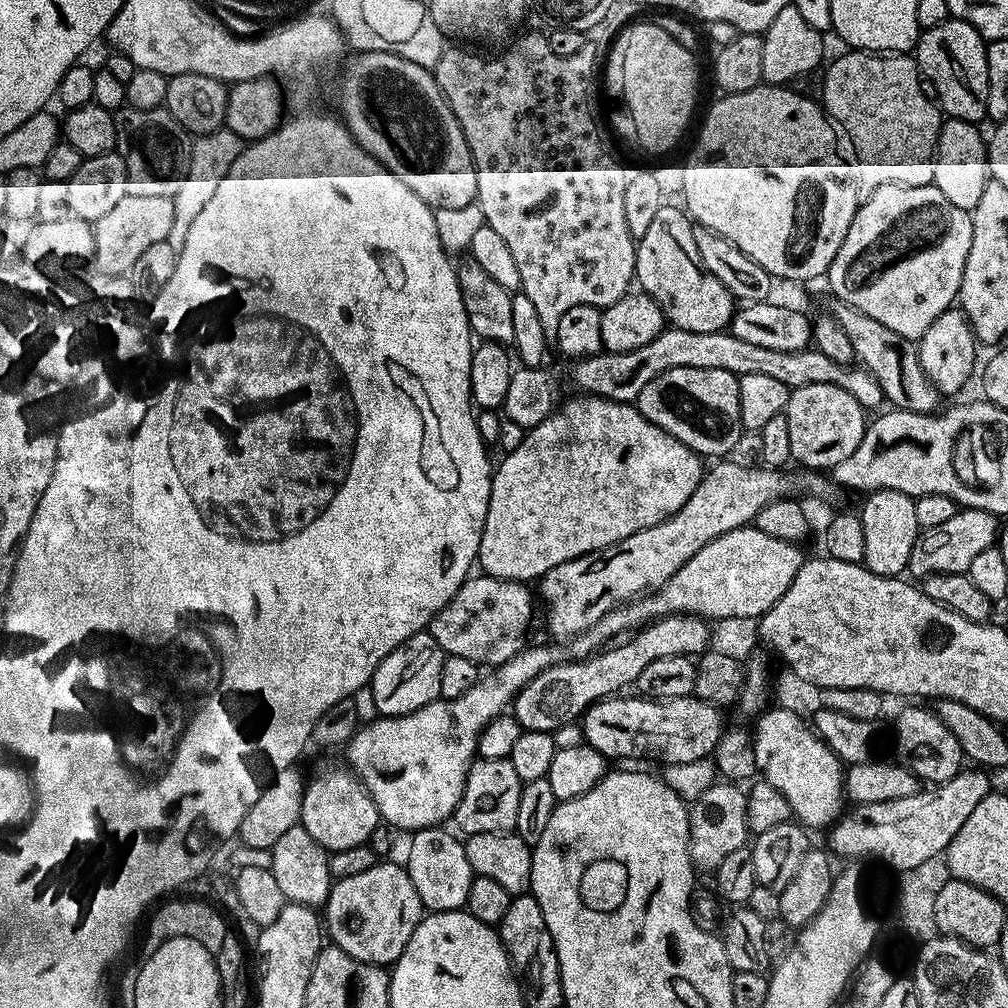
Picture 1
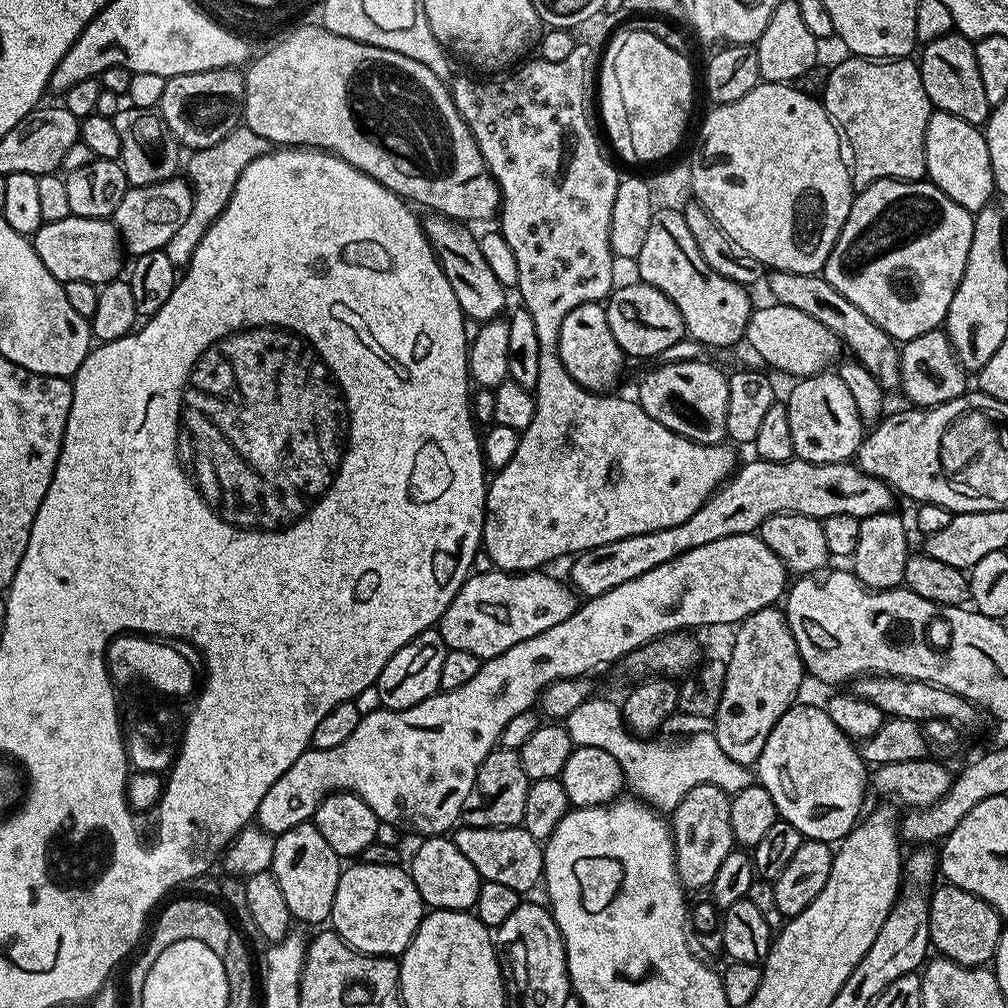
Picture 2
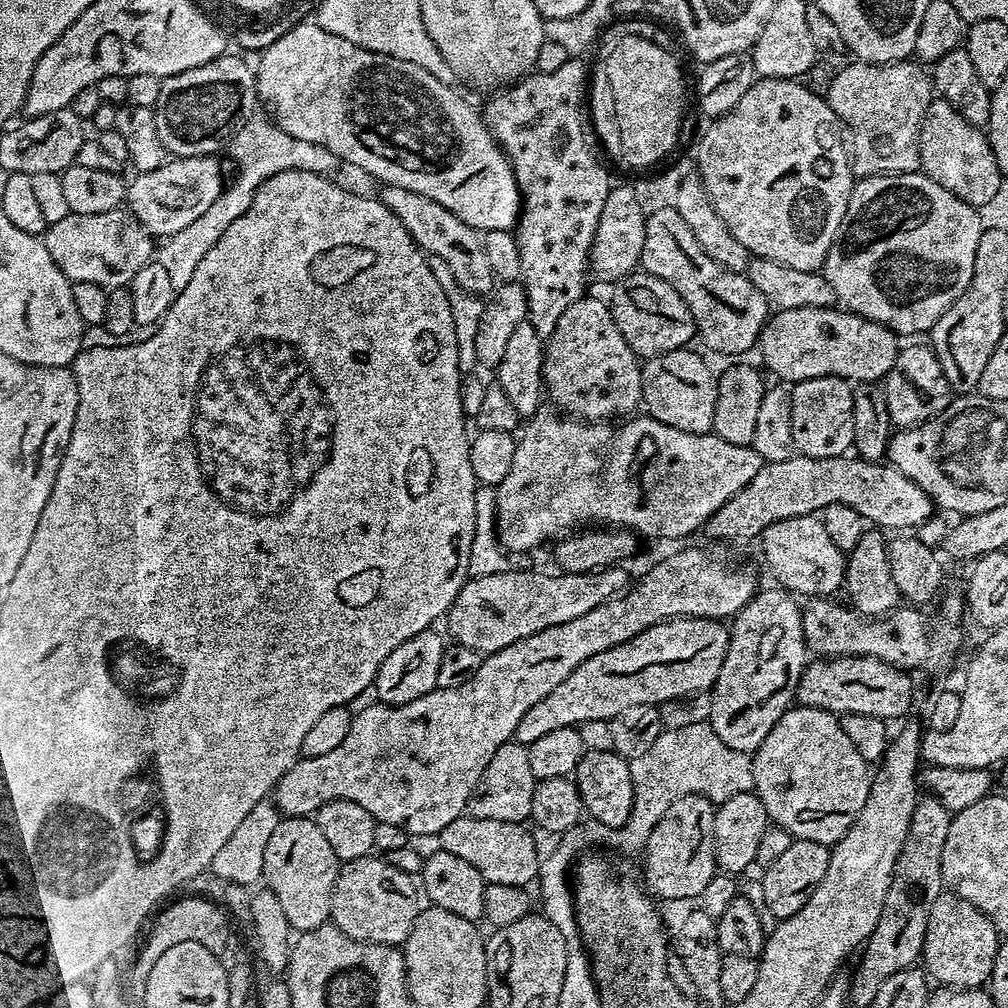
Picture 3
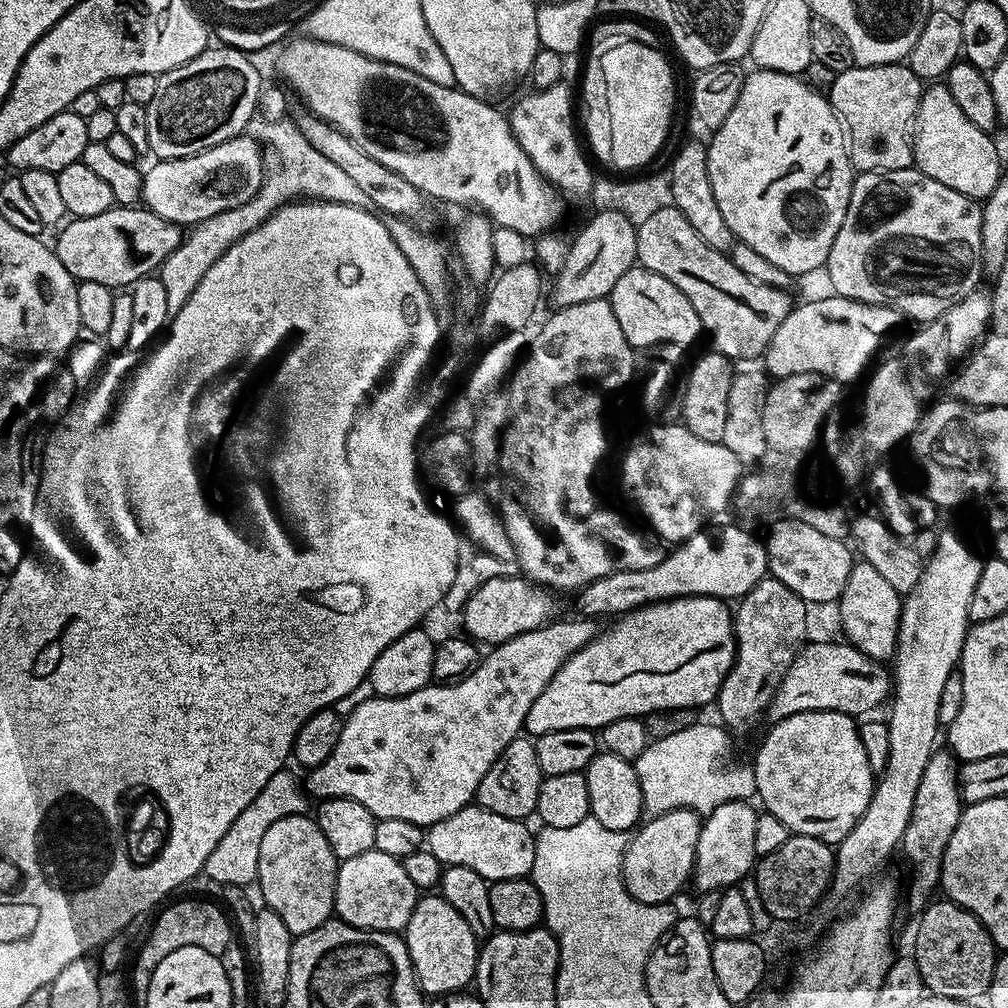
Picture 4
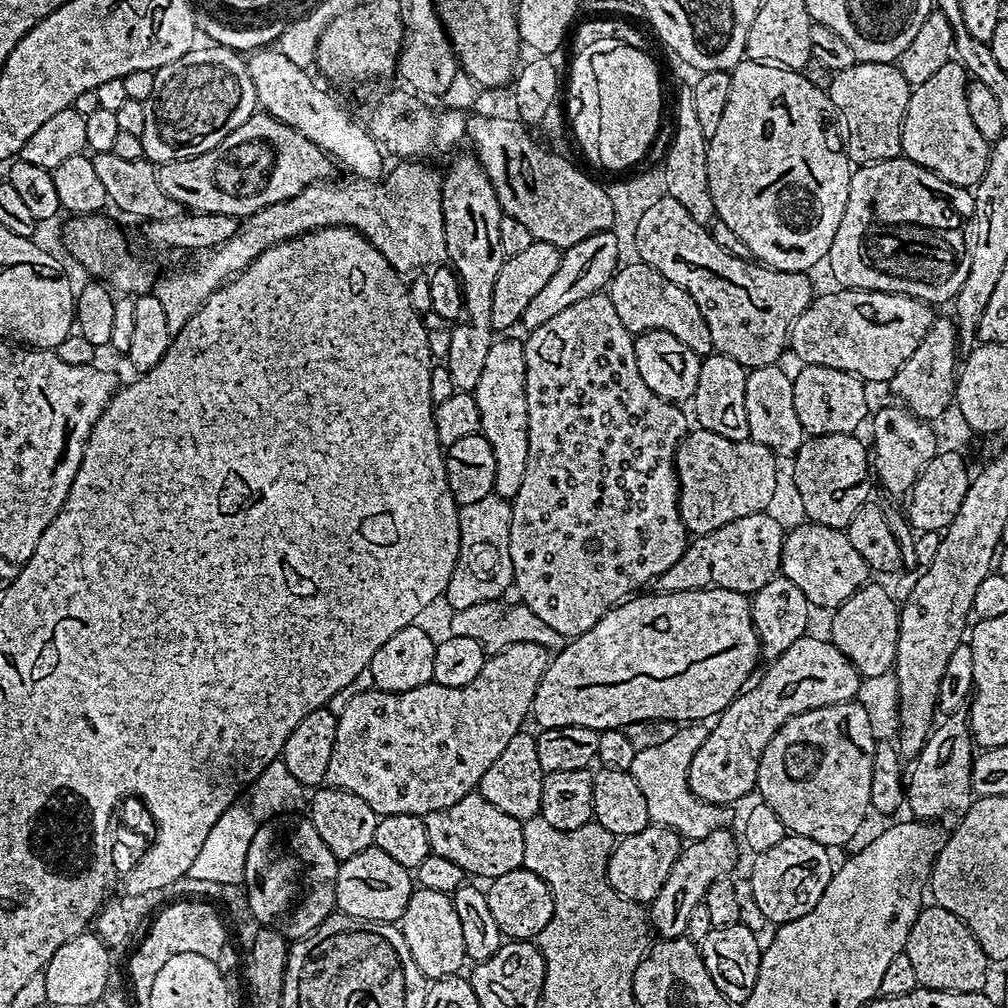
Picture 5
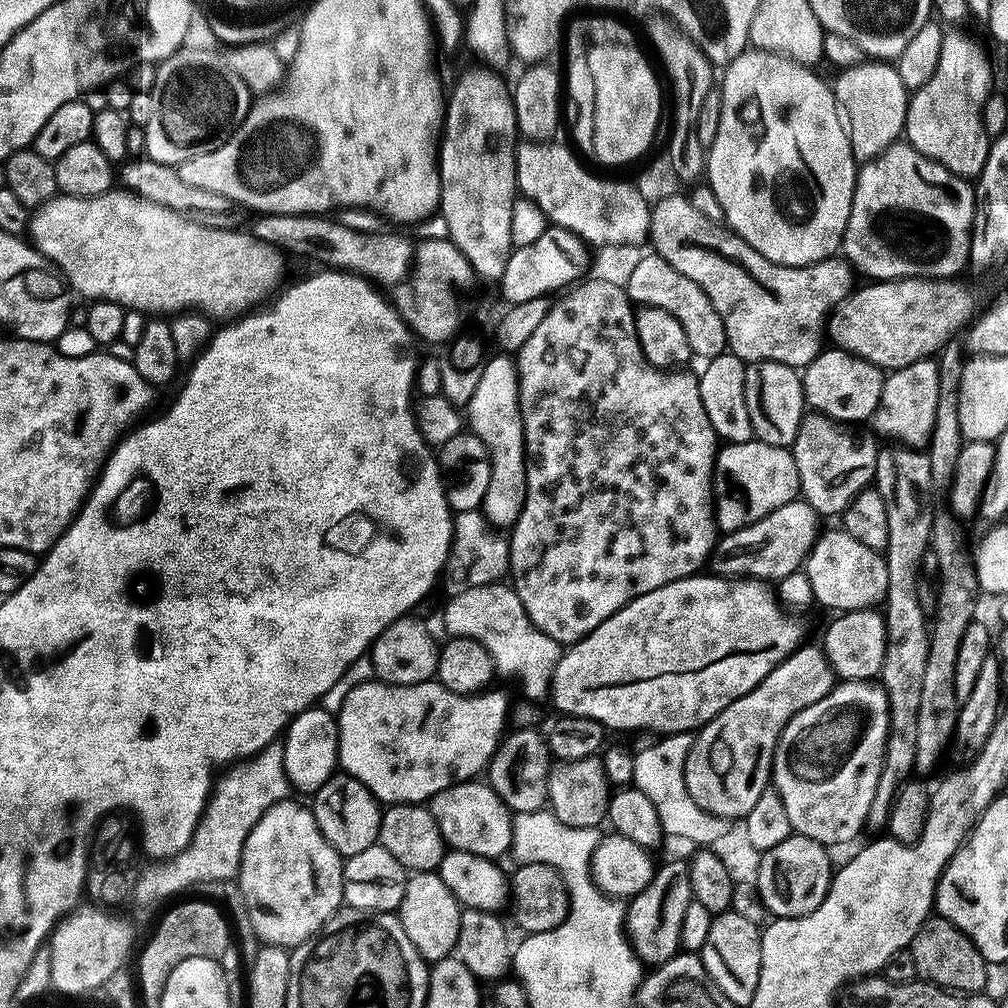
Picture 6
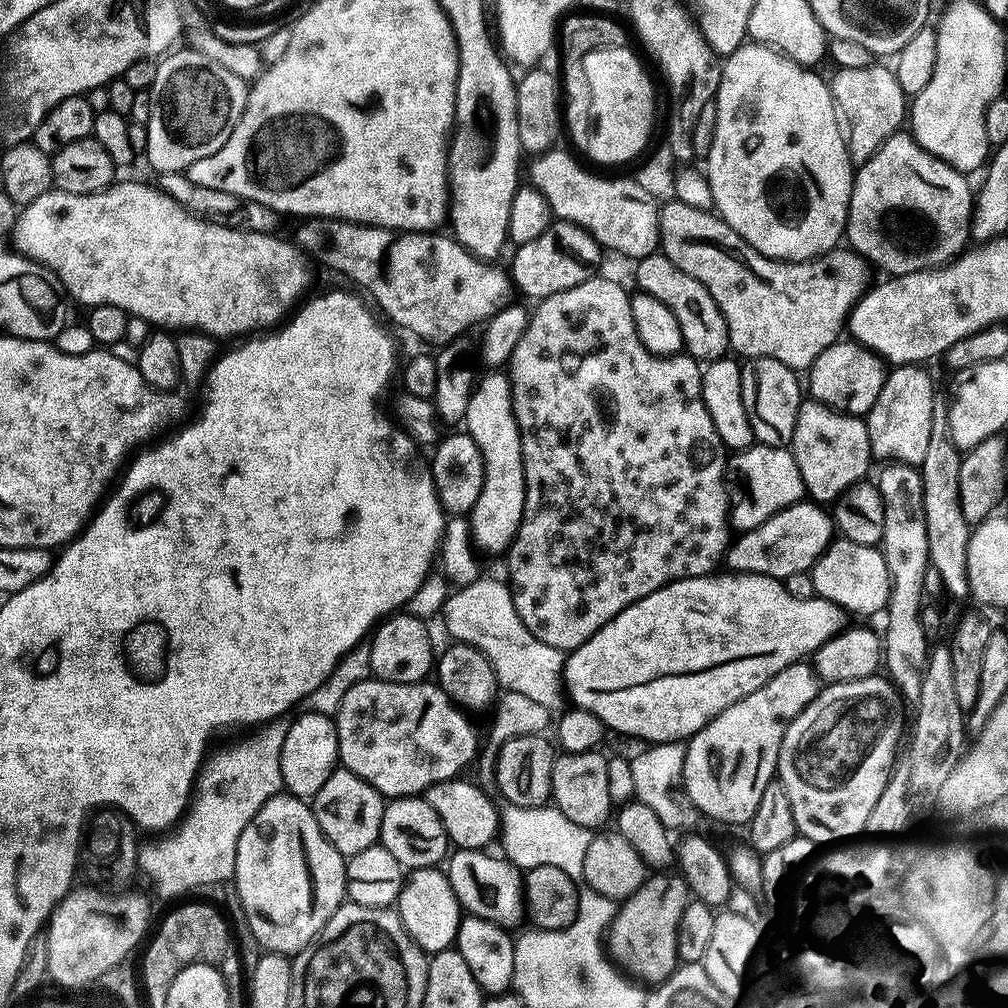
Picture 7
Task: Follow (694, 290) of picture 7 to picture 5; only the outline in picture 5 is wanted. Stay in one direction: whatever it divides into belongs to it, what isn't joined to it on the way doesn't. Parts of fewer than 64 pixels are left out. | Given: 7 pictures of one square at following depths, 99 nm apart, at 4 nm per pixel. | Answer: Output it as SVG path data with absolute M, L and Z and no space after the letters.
M643 262L623 266L612 277L612 283L606 289L606 295L614 302L614 310L618 310L618 318L622 318L622 326L626 326L633 334L662 330L666 334L674 334L678 342L690 346L694 354L701 358L713 355L714 349L710 338L710 326L706 326L706 318L702 318L702 310L674 282L670 282L657 268L651 268Z

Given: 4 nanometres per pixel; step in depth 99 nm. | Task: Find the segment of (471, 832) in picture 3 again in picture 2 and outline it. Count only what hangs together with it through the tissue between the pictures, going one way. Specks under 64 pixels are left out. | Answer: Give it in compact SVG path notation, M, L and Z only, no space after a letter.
M523 826L514 828L469 828L455 829L454 839L458 850L466 854L470 866L478 870L481 881L498 882L510 886L510 890L527 894L532 887L539 885L544 870L544 853L541 841L535 840Z

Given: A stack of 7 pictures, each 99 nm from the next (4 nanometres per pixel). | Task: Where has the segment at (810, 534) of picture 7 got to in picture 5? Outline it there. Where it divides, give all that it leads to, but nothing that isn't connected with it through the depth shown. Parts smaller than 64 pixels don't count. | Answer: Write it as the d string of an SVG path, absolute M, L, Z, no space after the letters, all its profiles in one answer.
M767 511L755 512L746 518L726 522L718 530L689 543L666 574L654 581L656 592L693 592L699 588L721 588L745 594L755 594L780 572L786 528Z

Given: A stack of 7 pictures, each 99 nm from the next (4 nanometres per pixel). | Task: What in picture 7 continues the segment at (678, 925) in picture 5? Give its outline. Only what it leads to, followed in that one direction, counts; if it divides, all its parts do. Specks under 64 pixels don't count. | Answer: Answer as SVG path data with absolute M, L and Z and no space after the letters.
M672 874L649 875L644 885L634 890L615 909L615 915L606 928L606 952L611 963L621 973L644 986L660 984L678 967L676 926L690 893L684 885L683 876L668 875Z

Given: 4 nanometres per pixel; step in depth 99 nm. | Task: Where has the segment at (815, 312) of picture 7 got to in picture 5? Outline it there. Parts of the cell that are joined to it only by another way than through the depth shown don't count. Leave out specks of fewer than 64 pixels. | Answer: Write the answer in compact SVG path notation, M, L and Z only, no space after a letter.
M668 195L659 199L639 219L637 244L643 263L657 268L667 280L674 282L674 286L686 290L686 294L694 298L698 310L702 310L702 318L706 318L706 326L710 326L713 349L721 356L734 358L734 362L738 362L745 370L761 368L779 361L779 356L789 347L796 319L809 308L814 299L811 275L808 272L779 272L778 269L767 267L755 259L736 257L714 242L705 225L690 218L690 210L686 210L682 202Z

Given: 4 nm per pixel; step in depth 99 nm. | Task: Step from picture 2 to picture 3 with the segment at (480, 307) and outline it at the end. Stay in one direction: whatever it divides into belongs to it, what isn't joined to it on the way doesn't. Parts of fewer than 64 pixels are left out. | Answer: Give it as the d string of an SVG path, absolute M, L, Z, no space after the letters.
M384 186L379 190L379 200L396 215L402 226L406 226L410 238L421 252L441 257L450 266L451 273L462 290L481 298L487 297L494 287L494 277L490 270L490 261L486 259L481 233L466 226L466 222L462 222L458 214L450 214L450 210L434 202L434 198L426 198L426 194L417 194L403 186Z

